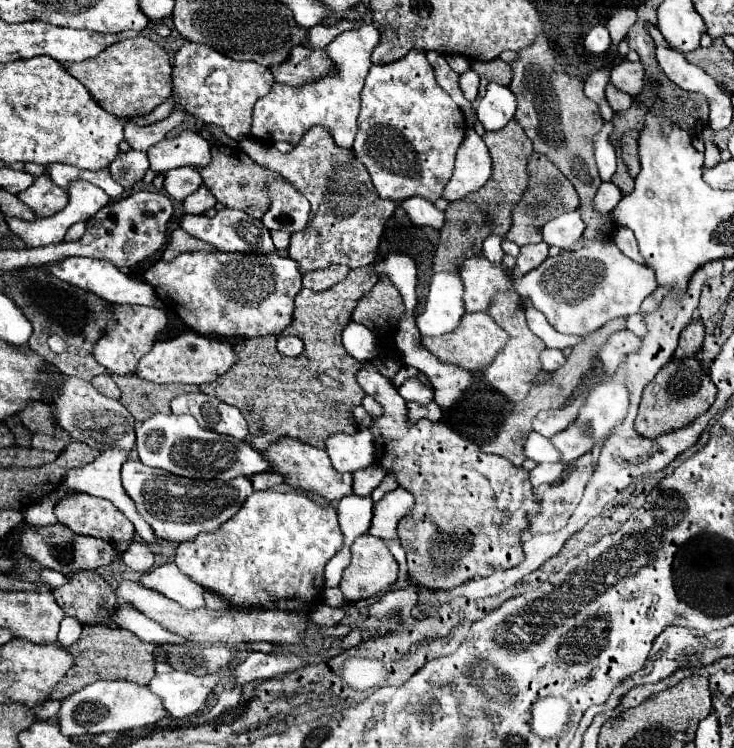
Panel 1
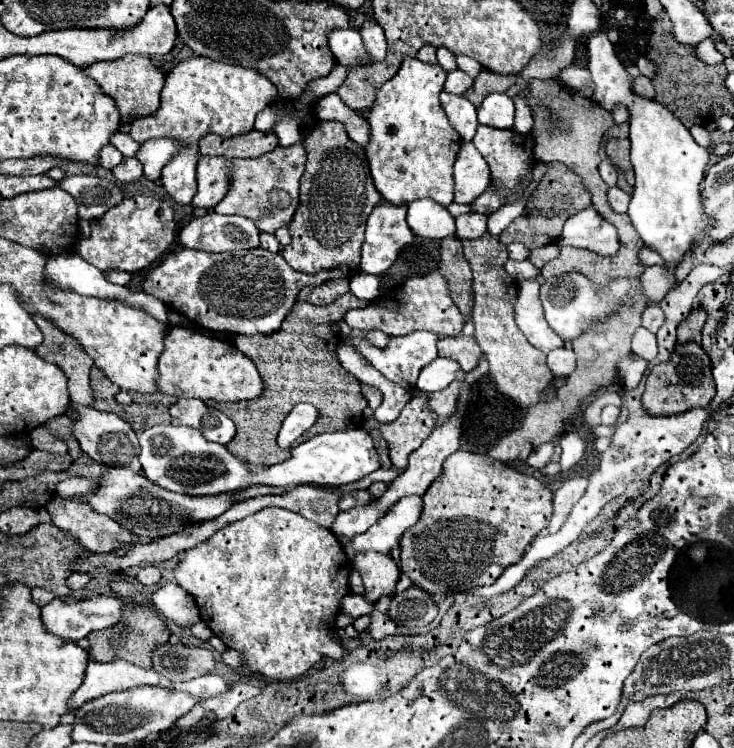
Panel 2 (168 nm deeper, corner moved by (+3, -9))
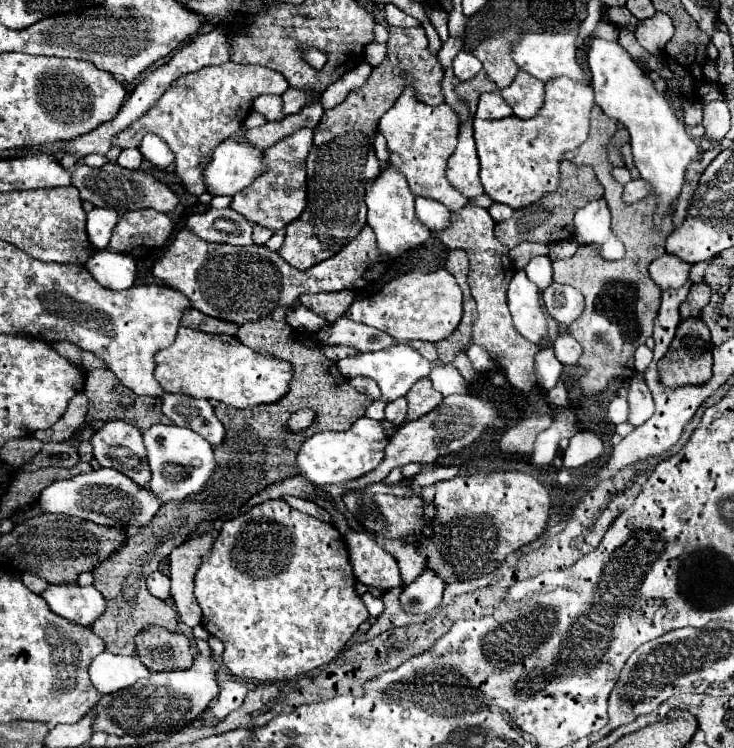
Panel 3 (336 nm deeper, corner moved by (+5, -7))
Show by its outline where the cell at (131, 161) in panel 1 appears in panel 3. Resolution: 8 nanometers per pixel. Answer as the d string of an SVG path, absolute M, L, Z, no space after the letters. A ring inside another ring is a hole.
M128 148L128 150L122 150L116 164L122 166L122 168L128 168L128 170L138 170L140 168L140 162L142 162L142 154L138 148Z

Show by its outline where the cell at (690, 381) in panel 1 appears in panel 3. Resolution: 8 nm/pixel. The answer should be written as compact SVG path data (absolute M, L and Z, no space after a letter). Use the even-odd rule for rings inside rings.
M684 320L680 322L674 342L666 356L658 362L658 378L664 388L682 388L682 386L702 386L712 378L712 346L710 346L710 330L702 324L702 320Z

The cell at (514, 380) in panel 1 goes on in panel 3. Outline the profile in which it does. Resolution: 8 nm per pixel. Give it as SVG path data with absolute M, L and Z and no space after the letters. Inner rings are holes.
M464 206L458 212L452 212L454 226L446 232L438 232L438 238L448 248L462 248L470 258L470 274L468 284L472 288L472 296L478 304L478 318L472 326L472 342L482 346L504 370L508 382L520 392L530 392L536 386L534 374L534 356L540 350L536 344L520 336L512 324L512 316L506 304L506 290L514 276L514 266L508 258L508 248L500 244L494 236L494 220L488 210L478 206Z

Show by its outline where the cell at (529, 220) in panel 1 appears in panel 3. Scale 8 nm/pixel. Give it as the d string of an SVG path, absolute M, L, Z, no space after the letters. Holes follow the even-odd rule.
M562 160L560 162L560 186L558 192L548 192L546 196L542 196L538 202L518 208L514 210L510 220L504 220L500 224L496 224L496 238L508 246L514 248L520 242L542 242L542 244L552 244L552 242L560 242L560 240L570 240L574 234L574 226L572 226L572 218L574 212L582 206L586 206L592 200L602 198L602 184L596 180L594 184L594 170L592 168L574 168L574 164L570 160Z

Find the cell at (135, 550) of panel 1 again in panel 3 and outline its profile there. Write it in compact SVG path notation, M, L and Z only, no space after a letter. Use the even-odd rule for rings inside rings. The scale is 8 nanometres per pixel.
M152 572L148 578L146 578L146 586L148 590L156 596L156 598L170 598L170 578L162 572Z

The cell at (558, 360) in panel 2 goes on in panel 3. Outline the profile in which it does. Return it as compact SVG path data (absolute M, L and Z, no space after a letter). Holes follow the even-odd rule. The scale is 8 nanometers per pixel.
M570 334L558 336L552 346L554 346L554 356L556 356L564 366L576 364L578 358L580 358L580 354L582 354L580 344L578 344Z

